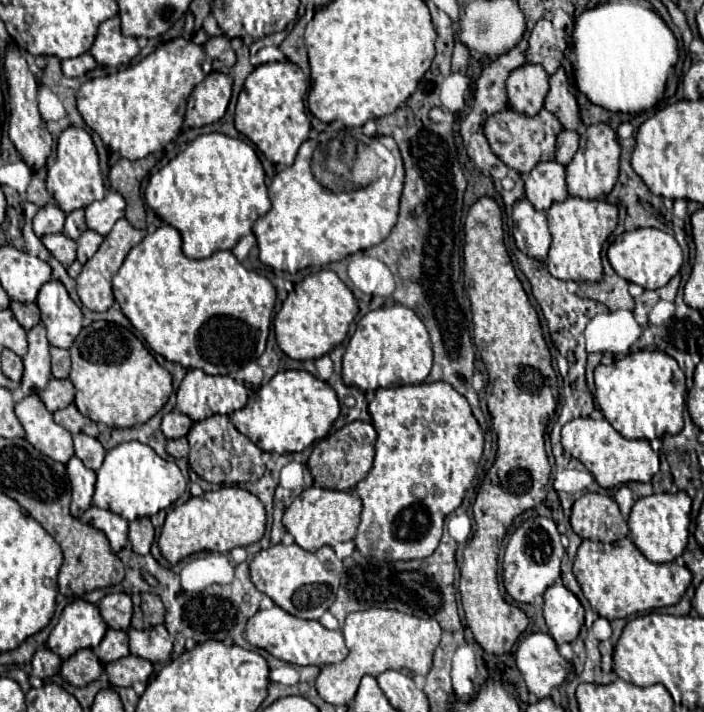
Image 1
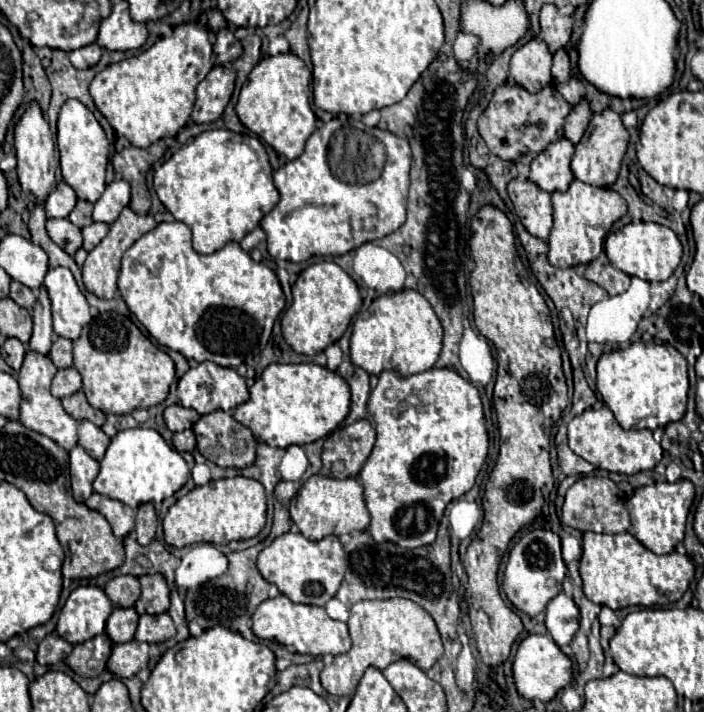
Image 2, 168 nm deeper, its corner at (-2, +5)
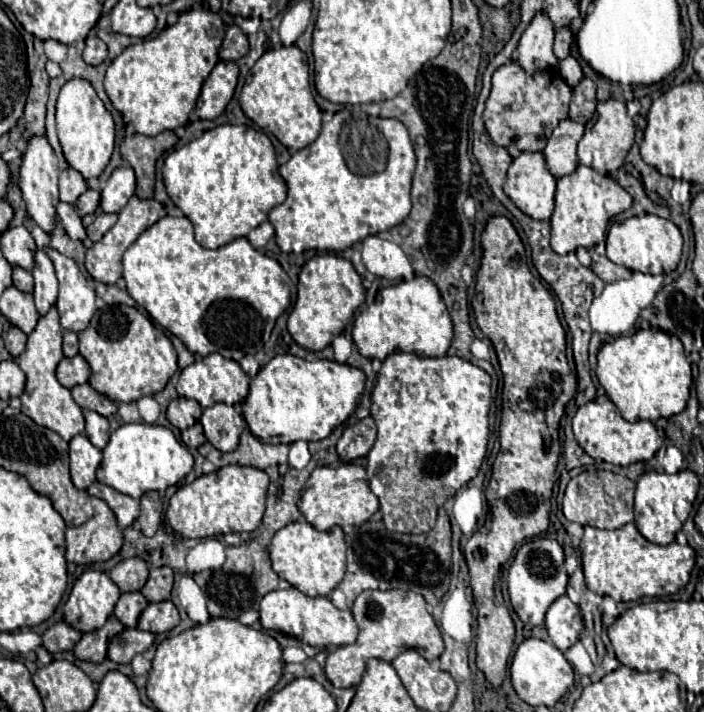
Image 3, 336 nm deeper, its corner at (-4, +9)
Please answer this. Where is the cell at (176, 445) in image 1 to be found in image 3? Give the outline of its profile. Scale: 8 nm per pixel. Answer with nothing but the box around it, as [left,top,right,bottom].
[181,424,205,446]

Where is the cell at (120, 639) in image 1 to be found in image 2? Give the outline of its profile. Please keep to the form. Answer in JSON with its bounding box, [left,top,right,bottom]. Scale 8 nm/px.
[105,608,139,644]

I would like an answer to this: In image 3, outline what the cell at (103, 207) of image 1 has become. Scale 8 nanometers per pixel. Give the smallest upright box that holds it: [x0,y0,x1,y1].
[101,166,135,212]

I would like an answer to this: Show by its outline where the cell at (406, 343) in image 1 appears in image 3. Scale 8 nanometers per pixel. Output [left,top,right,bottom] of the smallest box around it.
[353,276,453,360]

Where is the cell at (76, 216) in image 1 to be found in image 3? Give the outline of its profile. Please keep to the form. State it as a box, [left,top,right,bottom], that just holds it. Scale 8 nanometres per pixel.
[75,188,99,216]

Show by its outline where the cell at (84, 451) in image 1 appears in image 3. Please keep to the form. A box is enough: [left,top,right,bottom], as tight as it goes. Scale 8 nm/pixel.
[83,410,111,450]

